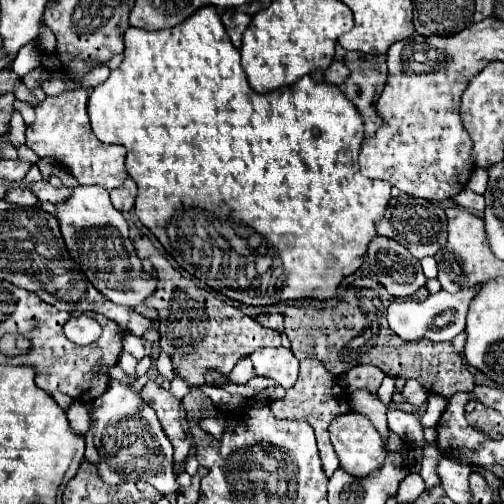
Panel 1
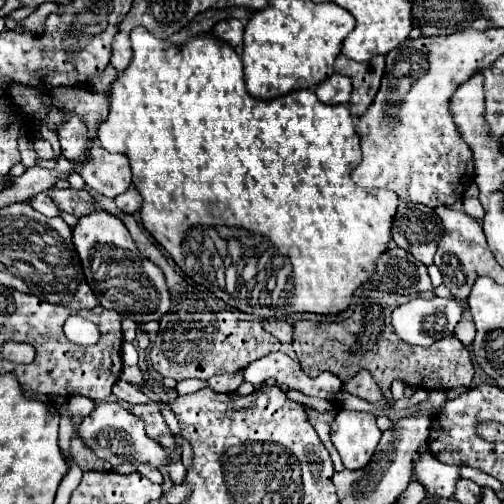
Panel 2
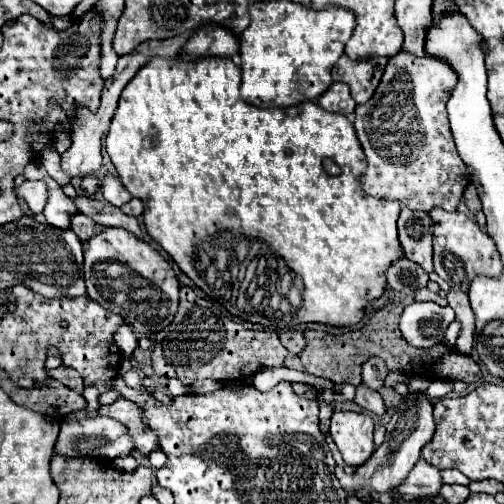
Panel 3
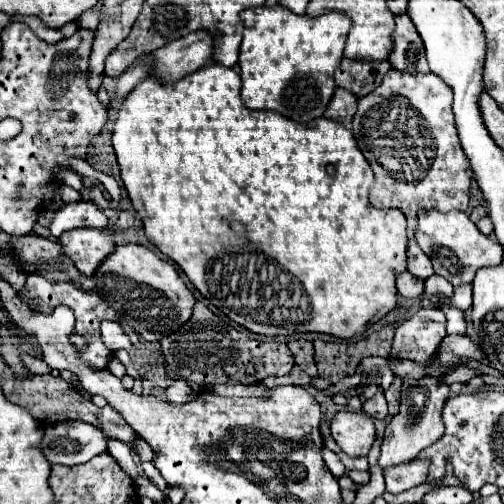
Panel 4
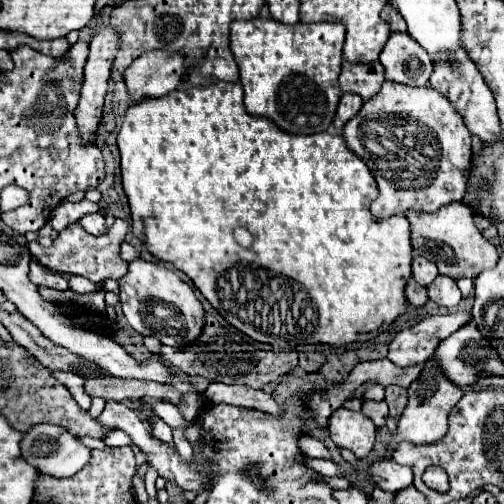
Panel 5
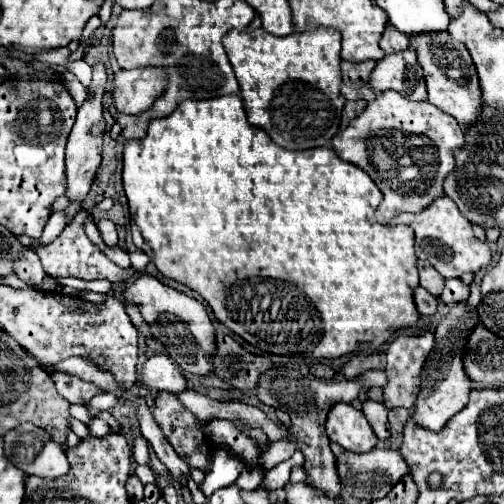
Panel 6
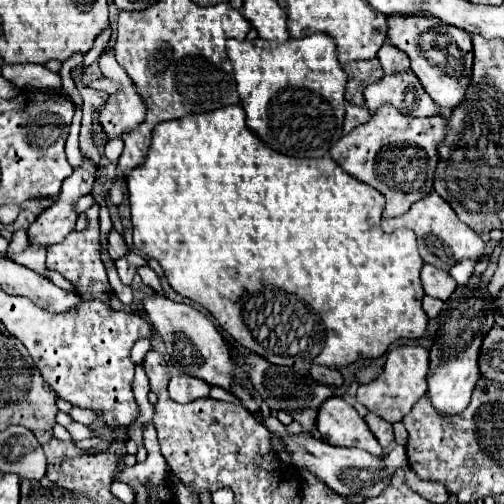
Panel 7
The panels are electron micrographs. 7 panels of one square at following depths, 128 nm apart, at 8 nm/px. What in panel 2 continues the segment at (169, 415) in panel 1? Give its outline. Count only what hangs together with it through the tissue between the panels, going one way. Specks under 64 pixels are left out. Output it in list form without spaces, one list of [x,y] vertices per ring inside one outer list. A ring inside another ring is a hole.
[[[154,400],[154,402],[148,402],[148,404],[132,406],[132,412],[136,412],[136,416],[140,416],[146,422],[148,436],[152,436],[154,440],[160,440],[160,444],[174,450],[178,444],[176,444],[176,438],[170,432],[168,424],[166,424],[166,420],[164,420],[164,416],[160,412],[160,406],[162,406],[162,402]]]

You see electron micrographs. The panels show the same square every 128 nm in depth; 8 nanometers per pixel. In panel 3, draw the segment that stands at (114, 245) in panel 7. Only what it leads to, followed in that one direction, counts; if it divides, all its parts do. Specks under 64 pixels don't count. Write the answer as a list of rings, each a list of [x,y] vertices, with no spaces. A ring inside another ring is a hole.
[[[48,176],[48,180],[44,180],[48,186],[48,202],[44,206],[44,220],[56,228],[68,228],[70,226],[70,218],[78,212],[76,206],[72,204],[72,200],[62,192],[62,188],[58,186],[56,180],[52,180]]]

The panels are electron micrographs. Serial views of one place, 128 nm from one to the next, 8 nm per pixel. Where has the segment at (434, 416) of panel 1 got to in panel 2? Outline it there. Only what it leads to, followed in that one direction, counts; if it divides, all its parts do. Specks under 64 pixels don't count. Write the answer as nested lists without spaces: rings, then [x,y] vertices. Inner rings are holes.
[[[431,390],[429,399],[432,404],[432,416],[435,416],[443,407],[447,400],[447,393],[443,390]]]

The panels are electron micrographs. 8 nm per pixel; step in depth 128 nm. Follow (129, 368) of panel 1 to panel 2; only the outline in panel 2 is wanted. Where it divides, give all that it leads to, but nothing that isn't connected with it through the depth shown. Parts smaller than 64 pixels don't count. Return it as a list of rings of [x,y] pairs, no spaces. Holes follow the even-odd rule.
[[[124,342],[124,348],[122,348],[122,360],[124,360],[124,366],[136,366],[136,364],[138,364],[138,352],[136,352],[134,344]],[[120,402],[96,404],[96,408],[90,412],[90,416],[86,416],[82,420],[80,436],[96,452],[96,456],[106,460],[112,468],[118,468],[120,464],[130,462],[130,464],[150,464],[152,468],[162,470],[170,462],[166,448],[146,434],[144,420],[140,420],[136,414],[132,414],[128,408],[124,408]]]

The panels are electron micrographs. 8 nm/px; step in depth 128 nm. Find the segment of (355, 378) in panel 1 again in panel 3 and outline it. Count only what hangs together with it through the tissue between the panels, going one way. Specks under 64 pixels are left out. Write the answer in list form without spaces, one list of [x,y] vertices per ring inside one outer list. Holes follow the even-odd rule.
[[[360,384],[360,386],[356,388],[356,398],[354,398],[354,402],[356,402],[358,406],[362,406],[362,408],[366,408],[366,410],[374,412],[374,414],[378,414],[378,416],[386,412],[386,408],[384,408],[384,402],[382,402],[380,394],[378,394],[376,390],[368,388],[366,384]]]

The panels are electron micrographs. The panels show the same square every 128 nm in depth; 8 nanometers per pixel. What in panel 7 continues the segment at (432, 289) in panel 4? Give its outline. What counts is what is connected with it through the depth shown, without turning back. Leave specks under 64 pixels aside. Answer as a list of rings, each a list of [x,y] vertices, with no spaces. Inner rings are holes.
[[[460,262],[456,268],[450,270],[450,276],[456,280],[458,286],[468,284],[470,274],[472,274],[472,270],[474,270],[474,264],[476,264],[476,262]]]

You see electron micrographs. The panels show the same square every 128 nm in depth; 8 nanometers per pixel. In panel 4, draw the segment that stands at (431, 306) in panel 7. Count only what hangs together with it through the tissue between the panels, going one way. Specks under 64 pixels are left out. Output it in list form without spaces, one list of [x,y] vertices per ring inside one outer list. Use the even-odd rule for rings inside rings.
[[[406,270],[400,276],[396,276],[396,288],[398,288],[398,294],[404,298],[418,298],[424,292],[424,280],[412,276]]]

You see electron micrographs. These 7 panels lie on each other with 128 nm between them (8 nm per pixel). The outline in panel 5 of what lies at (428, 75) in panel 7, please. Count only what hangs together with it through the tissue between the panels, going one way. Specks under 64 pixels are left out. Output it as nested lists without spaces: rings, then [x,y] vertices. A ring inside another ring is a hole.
[[[460,56],[460,60],[452,60],[452,64],[434,64],[434,74],[430,76],[430,86],[440,90],[444,96],[448,96],[448,100],[454,102],[456,110],[464,118],[464,124],[468,126],[468,130],[474,136],[478,136],[480,140],[484,140],[488,144],[500,140],[502,130],[500,130],[494,96],[492,96],[490,88],[486,86],[484,78],[480,76],[476,64],[468,56]]]

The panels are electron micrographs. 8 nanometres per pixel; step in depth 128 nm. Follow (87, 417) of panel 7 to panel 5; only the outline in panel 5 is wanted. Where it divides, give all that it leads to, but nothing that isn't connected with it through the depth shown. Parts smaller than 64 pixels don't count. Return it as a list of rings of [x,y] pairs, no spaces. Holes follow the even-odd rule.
[[[106,376],[104,380],[86,380],[84,392],[88,396],[100,396],[104,400],[138,400],[142,396],[154,396],[158,400],[170,400],[176,404],[180,400],[180,392],[176,392],[170,386],[156,384],[156,382],[140,382],[140,380],[128,380],[128,378],[112,378]]]

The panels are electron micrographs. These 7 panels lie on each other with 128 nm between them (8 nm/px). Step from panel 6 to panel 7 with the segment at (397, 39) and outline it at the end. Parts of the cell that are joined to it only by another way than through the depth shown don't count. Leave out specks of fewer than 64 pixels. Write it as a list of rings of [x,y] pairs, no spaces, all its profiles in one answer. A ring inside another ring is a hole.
[[[384,42],[384,46],[378,50],[378,60],[380,60],[386,74],[410,70],[408,56],[404,52],[400,52],[396,46],[392,46],[390,42]]]

